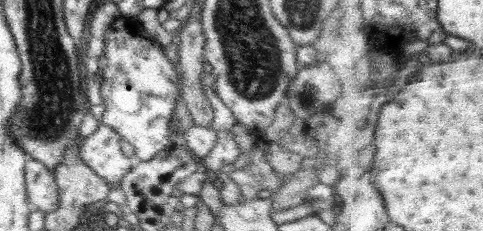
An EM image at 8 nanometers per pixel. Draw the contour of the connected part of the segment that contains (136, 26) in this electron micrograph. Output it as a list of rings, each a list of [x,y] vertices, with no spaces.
[[[121,16],[108,27],[104,41],[104,53],[99,58],[98,73],[102,74],[101,98],[106,104],[102,123],[113,128],[122,139],[134,146],[135,160],[152,160],[158,152],[173,142],[176,117],[174,108],[178,92],[178,73],[164,53],[164,47],[148,36],[136,17]]]

